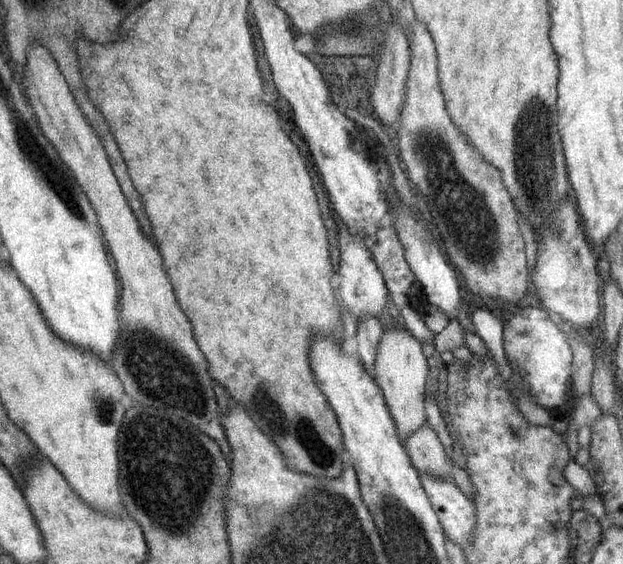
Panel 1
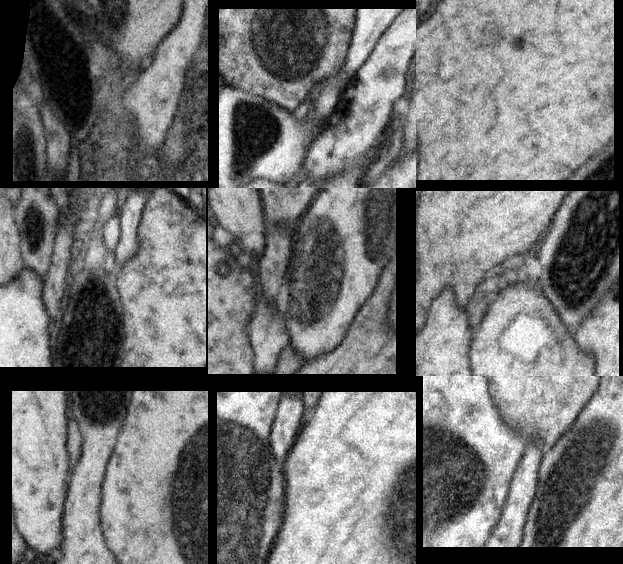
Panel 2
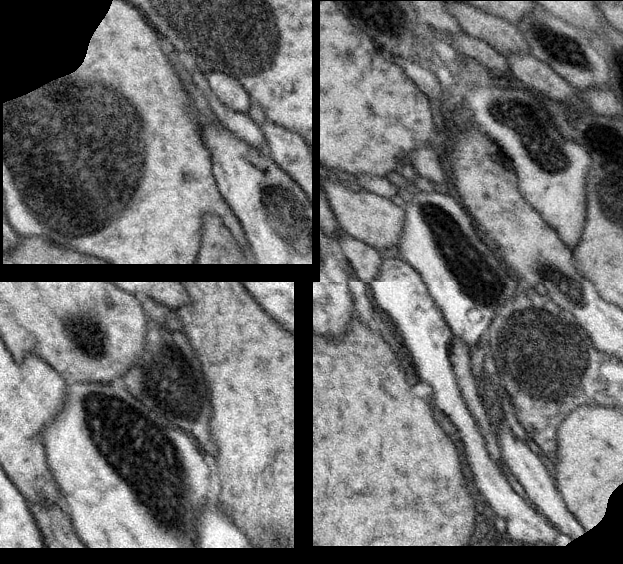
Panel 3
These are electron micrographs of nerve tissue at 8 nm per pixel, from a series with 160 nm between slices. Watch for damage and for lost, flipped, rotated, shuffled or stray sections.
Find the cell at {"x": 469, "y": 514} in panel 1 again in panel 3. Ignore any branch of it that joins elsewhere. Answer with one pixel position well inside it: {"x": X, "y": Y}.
{"x": 227, "y": 91}

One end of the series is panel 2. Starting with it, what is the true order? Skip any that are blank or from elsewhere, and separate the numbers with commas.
2, 3, 1

